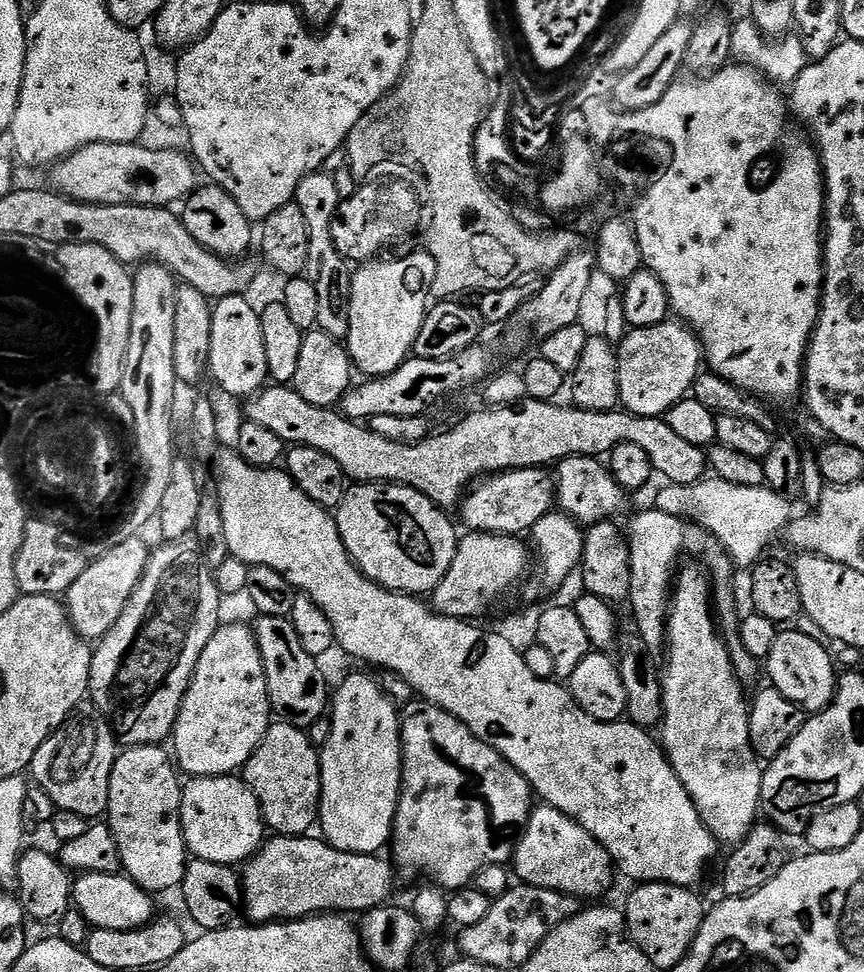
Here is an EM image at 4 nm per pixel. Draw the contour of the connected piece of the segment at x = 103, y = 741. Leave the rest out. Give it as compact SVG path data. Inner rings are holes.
M84 706L40 747L34 754L30 776L40 783L40 788L53 800L59 811L78 814L85 818L100 818L108 811L108 795L110 794L110 774L114 770L114 762L118 755L118 737L112 730L109 717L100 713L95 706Z

